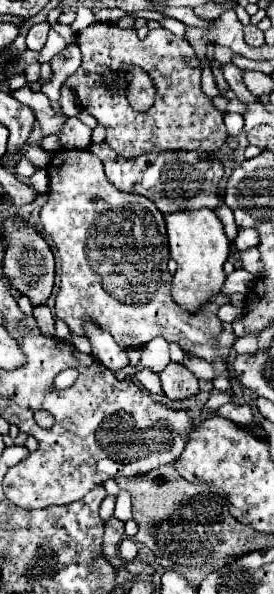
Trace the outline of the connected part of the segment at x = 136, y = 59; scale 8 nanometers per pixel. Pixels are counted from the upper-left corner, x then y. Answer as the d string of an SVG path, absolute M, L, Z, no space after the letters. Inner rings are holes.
M95 22L89 28L81 30L77 34L77 44L83 54L83 62L79 66L77 74L77 84L71 84L71 90L77 92L77 100L81 110L87 110L91 116L97 118L101 126L105 126L107 136L105 142L109 148L113 148L119 156L123 158L137 158L141 154L149 152L163 152L163 150L175 150L175 148L185 148L185 150L203 150L211 152L217 150L225 144L227 140L227 130L223 126L223 112L217 110L211 102L211 98L203 92L201 88L201 68L191 68L185 60L195 58L195 50L187 40L177 38L173 32L165 28L149 30L147 38L141 40L137 38L135 30L123 30L111 22ZM123 64L133 64L143 68L155 86L155 106L151 106L147 112L137 112L127 100L127 72L121 68Z

